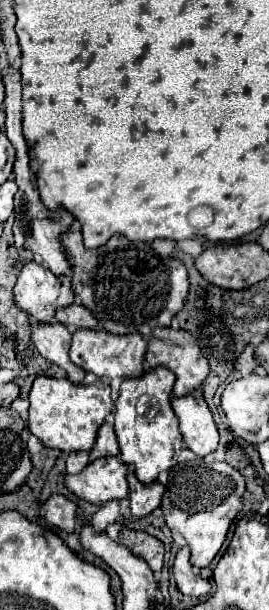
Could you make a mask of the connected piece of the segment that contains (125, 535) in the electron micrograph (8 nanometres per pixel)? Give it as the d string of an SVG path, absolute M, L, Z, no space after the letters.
M117 522L107 528L107 536L129 548L135 556L141 556L153 572L163 570L163 544L157 538L149 536L147 532L133 532Z

